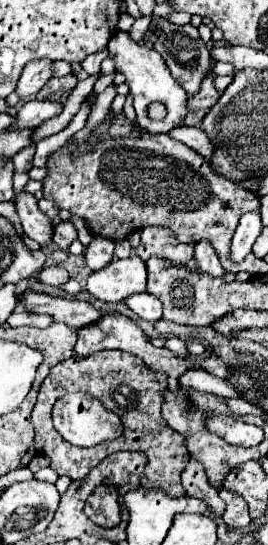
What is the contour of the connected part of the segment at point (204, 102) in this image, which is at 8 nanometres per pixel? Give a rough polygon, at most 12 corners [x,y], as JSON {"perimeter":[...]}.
{"perimeter":[[213,77],[201,89],[187,97],[187,111],[211,109],[219,101]]}

